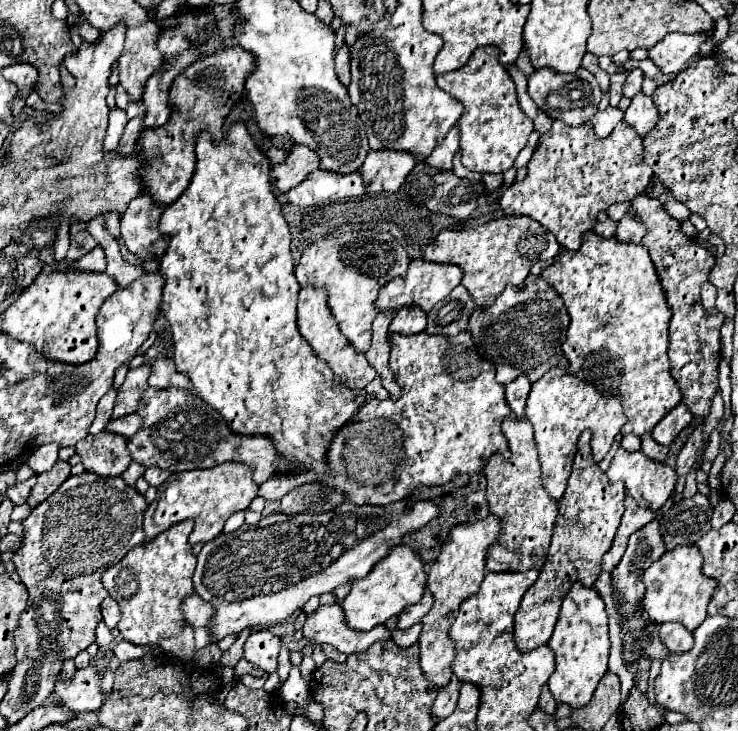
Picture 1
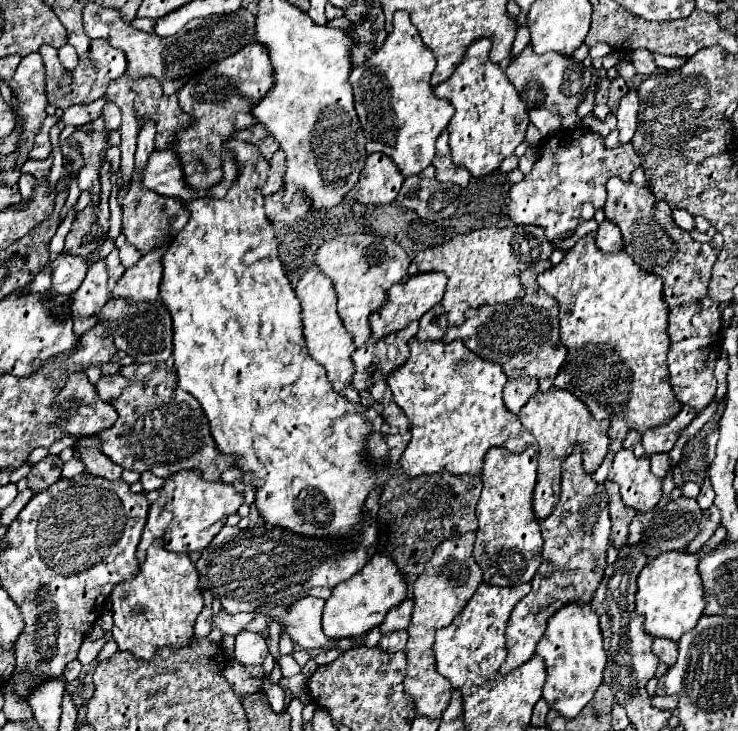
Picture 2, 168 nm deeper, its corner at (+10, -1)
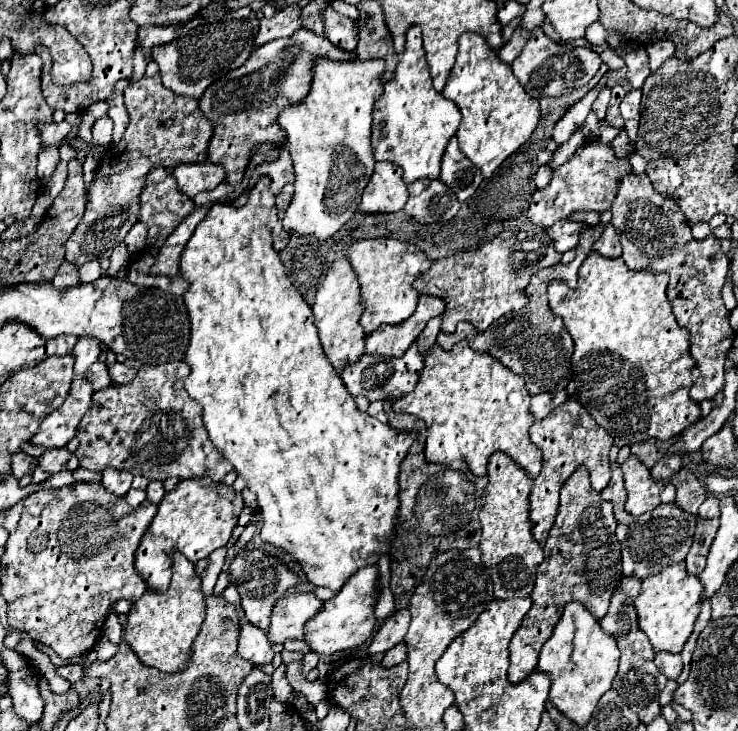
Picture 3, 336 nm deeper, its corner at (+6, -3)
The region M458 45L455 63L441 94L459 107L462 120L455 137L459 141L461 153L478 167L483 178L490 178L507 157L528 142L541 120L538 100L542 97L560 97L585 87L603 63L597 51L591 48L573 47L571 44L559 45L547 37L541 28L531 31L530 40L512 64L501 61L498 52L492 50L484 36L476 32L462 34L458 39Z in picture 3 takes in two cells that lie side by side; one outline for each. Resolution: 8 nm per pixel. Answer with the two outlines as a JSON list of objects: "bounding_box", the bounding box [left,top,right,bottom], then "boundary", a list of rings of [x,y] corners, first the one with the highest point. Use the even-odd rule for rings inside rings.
[{"bounding_box":[510,28,603,99],"boundary":[[[541,28],[531,31],[530,40],[510,68],[526,93],[533,99],[542,97],[560,97],[570,91],[585,87],[596,75],[603,63],[597,51],[585,47],[573,47],[571,44],[559,45],[547,37]]]},{"bounding_box":[441,32,541,178],"boundary":[[[466,32],[458,39],[458,45],[455,63],[441,94],[454,101],[462,115],[455,134],[461,153],[478,167],[483,178],[490,178],[534,133],[541,120],[539,101],[526,93],[510,64],[501,61],[483,35]]]}]

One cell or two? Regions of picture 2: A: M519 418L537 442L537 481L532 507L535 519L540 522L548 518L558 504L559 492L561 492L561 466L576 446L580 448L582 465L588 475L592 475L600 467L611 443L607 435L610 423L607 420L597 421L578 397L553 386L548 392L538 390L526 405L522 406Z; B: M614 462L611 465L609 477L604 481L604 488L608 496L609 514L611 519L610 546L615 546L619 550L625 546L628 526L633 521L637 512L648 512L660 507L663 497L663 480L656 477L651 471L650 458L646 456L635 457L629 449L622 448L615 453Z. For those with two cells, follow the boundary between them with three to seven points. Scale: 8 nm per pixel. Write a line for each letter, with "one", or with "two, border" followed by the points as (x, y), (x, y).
A: one
B: two, border (608, 480), (612, 480), (617, 484), (621, 500), (636, 512)

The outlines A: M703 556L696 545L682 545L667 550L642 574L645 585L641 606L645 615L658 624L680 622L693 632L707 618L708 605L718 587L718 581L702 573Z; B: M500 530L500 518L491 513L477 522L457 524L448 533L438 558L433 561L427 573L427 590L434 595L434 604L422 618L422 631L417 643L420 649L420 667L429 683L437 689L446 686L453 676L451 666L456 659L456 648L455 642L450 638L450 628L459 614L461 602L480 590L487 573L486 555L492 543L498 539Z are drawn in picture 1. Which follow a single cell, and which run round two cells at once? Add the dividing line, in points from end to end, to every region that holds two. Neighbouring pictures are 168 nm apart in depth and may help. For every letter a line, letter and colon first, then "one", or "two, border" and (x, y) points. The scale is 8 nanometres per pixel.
A: one
B: one

